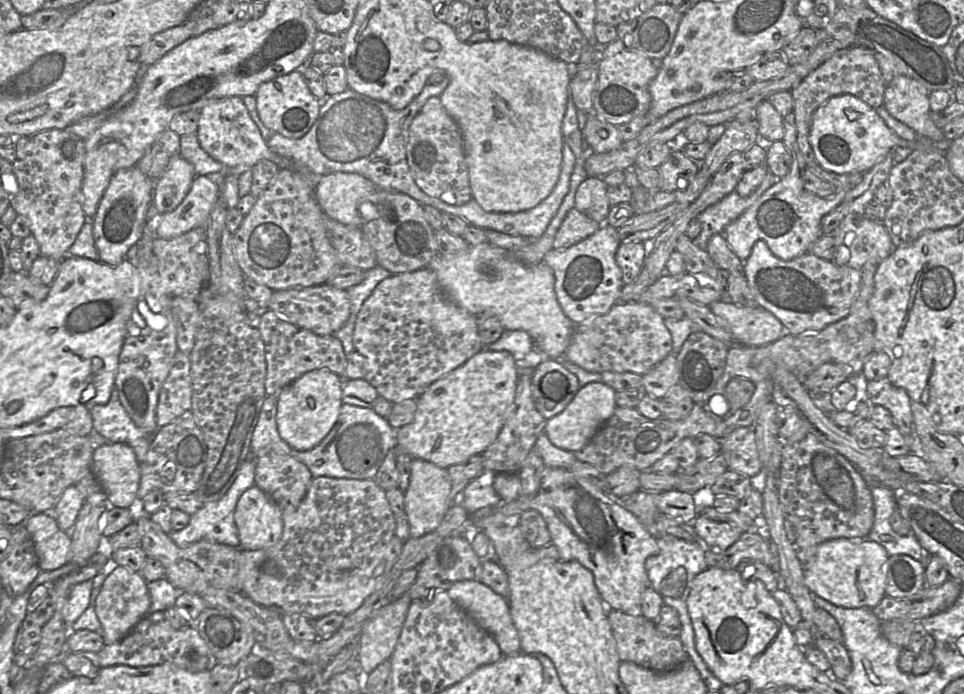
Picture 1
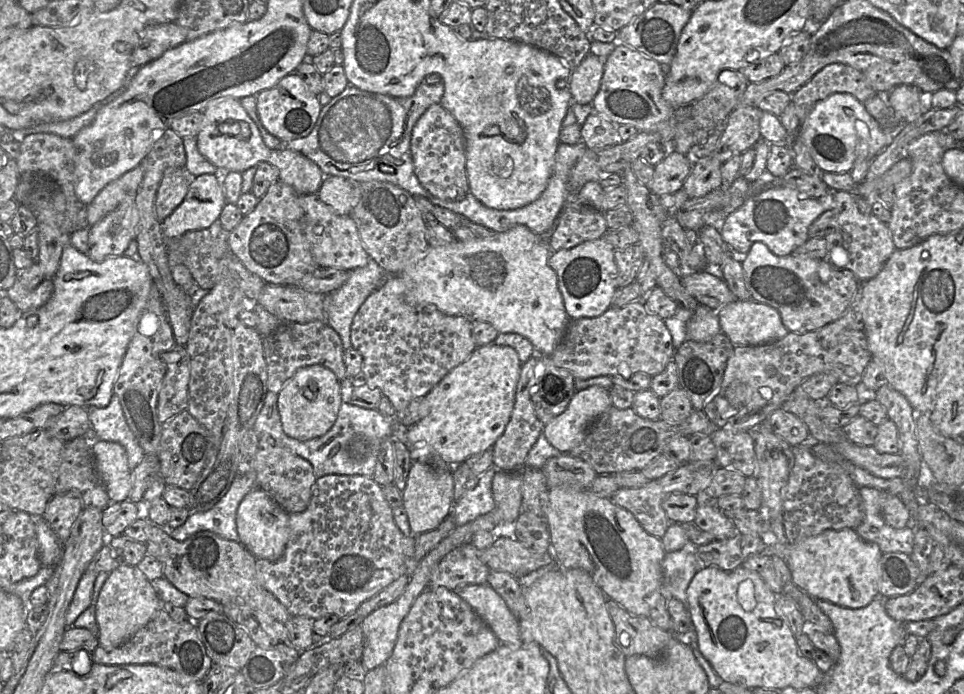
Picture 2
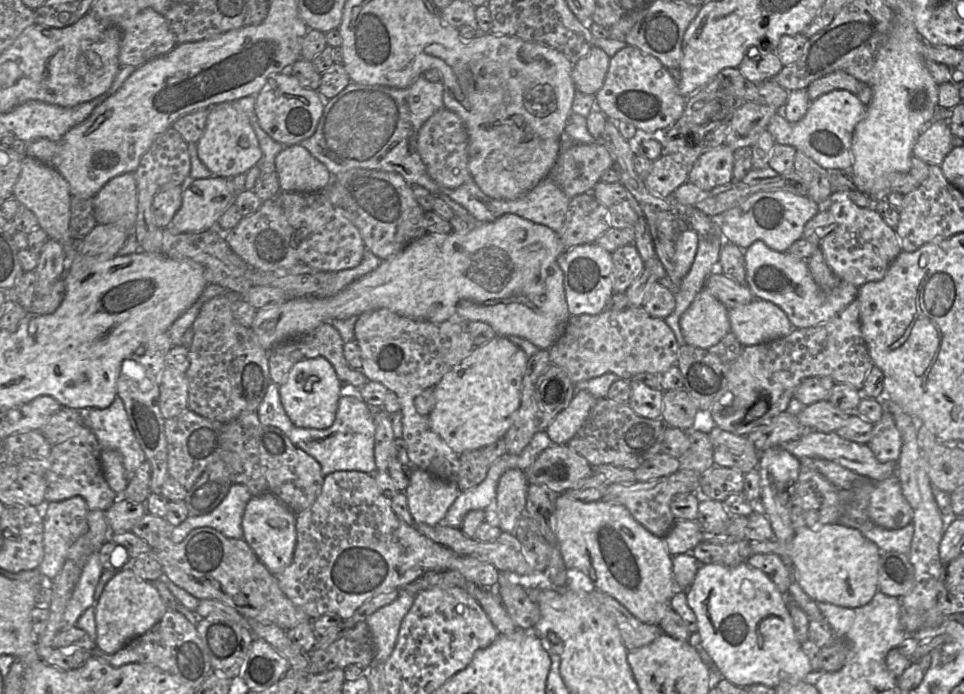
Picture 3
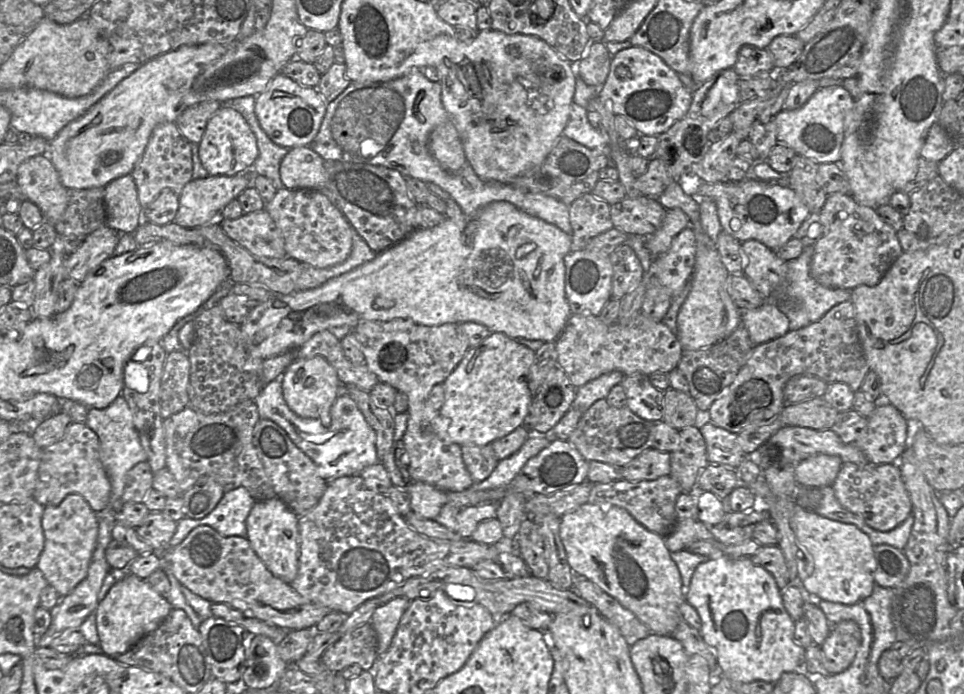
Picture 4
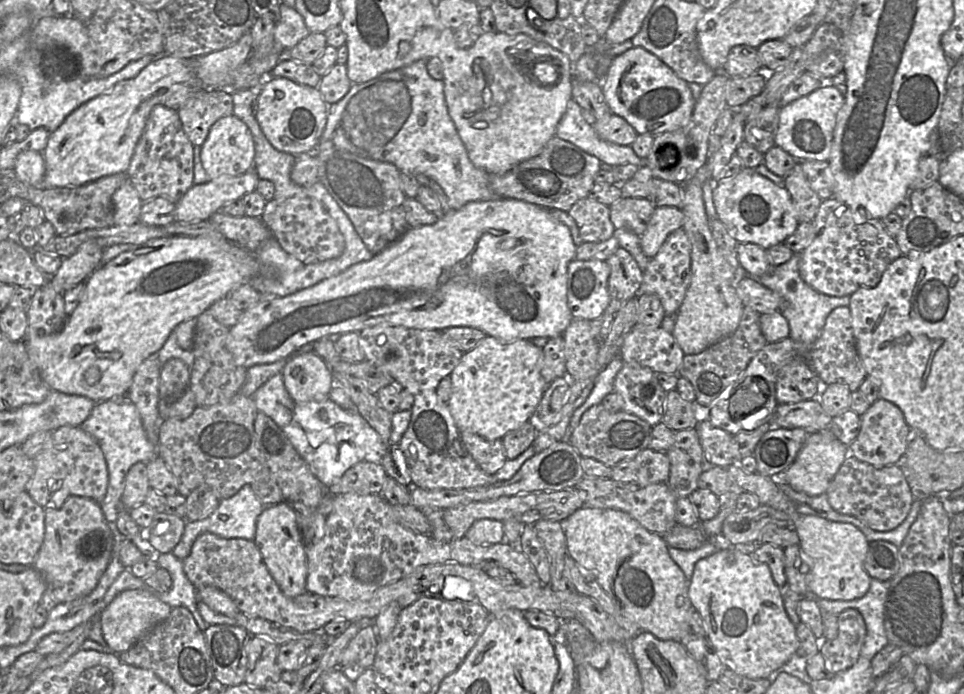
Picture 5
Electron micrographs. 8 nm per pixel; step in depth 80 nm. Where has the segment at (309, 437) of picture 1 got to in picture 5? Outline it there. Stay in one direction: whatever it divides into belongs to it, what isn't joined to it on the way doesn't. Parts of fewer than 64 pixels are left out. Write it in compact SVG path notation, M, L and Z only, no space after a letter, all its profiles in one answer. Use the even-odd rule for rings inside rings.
M310 350L293 354L288 358L282 370L286 390L295 402L323 401L329 399L329 393L335 384L333 372L328 364Z

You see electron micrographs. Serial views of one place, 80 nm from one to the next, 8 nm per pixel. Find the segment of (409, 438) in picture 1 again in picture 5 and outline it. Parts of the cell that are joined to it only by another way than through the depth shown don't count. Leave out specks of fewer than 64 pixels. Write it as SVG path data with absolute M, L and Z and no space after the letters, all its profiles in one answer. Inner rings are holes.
M486 335L474 349L463 354L450 374L451 396L447 406L459 431L470 431L495 441L528 422L549 385L541 374L542 366L543 351L531 340L501 341Z

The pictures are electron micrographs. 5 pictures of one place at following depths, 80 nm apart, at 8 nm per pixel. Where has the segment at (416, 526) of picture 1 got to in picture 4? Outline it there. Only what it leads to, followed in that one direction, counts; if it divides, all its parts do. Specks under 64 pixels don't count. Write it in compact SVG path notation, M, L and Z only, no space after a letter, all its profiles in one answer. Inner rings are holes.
M411 482L407 490L411 510L426 519L435 520L442 507L449 502L446 491L424 482Z

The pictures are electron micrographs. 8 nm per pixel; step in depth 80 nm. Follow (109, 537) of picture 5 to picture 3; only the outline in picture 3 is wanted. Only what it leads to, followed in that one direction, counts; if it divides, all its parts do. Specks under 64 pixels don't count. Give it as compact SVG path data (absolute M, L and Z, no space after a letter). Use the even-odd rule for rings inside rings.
M80 496L44 505L44 556L38 570L47 582L51 581L61 571L68 559L71 546L88 531L87 516L89 511L87 503Z

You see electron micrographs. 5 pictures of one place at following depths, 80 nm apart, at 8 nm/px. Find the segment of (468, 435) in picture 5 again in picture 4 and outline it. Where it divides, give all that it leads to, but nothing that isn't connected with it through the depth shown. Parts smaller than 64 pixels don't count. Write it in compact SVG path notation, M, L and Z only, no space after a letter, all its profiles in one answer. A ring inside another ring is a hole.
M490 444L485 446L462 445L462 458L475 483L487 479L499 462Z

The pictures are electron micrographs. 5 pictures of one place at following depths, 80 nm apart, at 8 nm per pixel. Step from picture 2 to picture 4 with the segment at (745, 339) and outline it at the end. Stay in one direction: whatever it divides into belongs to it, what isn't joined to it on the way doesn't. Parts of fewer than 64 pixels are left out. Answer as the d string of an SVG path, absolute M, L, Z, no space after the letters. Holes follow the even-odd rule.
M767 300L758 308L741 311L741 321L755 346L784 336L789 331L787 316L773 300Z

